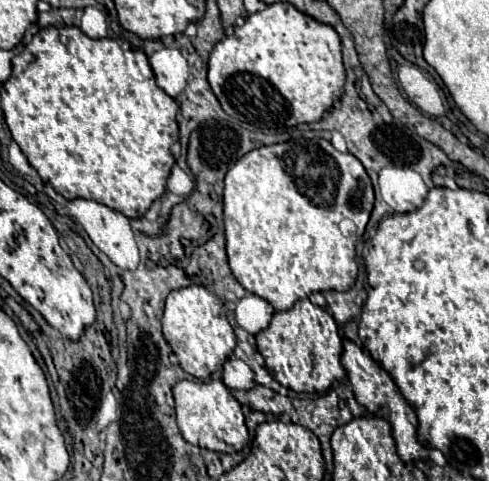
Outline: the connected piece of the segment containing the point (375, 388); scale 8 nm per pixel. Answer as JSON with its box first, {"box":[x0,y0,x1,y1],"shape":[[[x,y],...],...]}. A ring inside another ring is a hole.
{"box":[341,340,429,462],"shape":[[[345,340],[343,344],[343,356],[341,356],[341,364],[347,370],[347,378],[351,382],[351,388],[355,392],[355,398],[359,404],[363,404],[371,414],[387,420],[393,428],[393,438],[397,442],[397,454],[403,462],[413,462],[413,460],[429,460],[429,452],[425,446],[419,444],[417,440],[417,414],[411,408],[411,404],[403,398],[403,394],[399,394],[399,388],[395,386],[393,378],[387,374],[387,370],[383,370],[363,348],[355,346],[353,342]]]}

